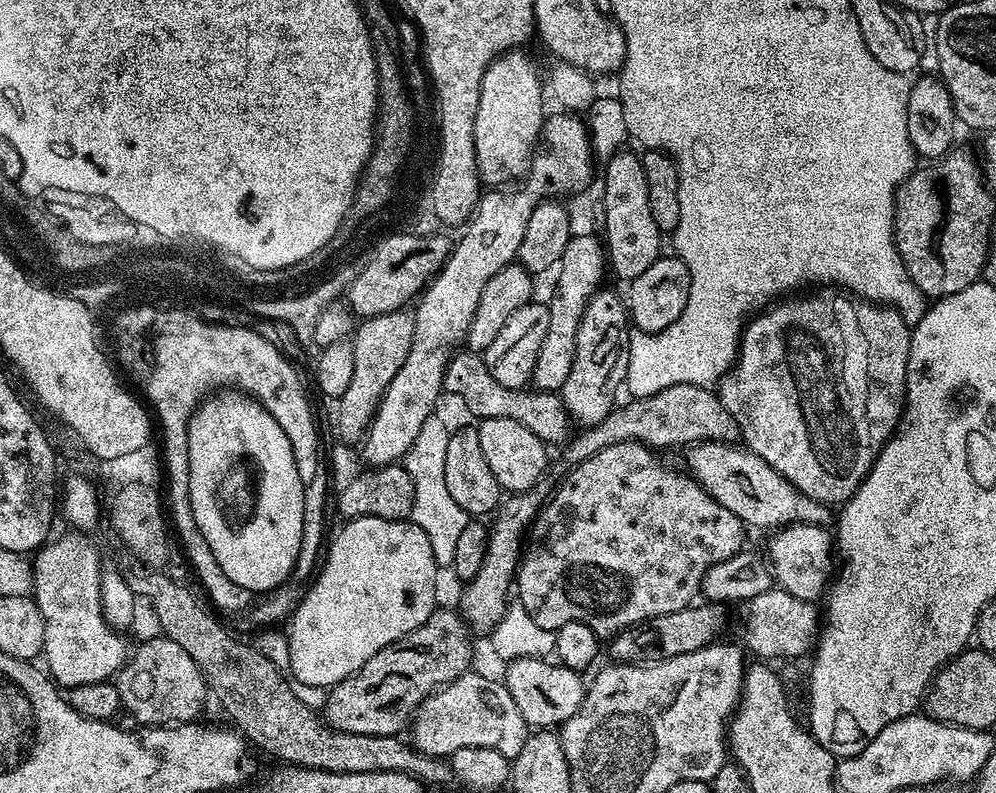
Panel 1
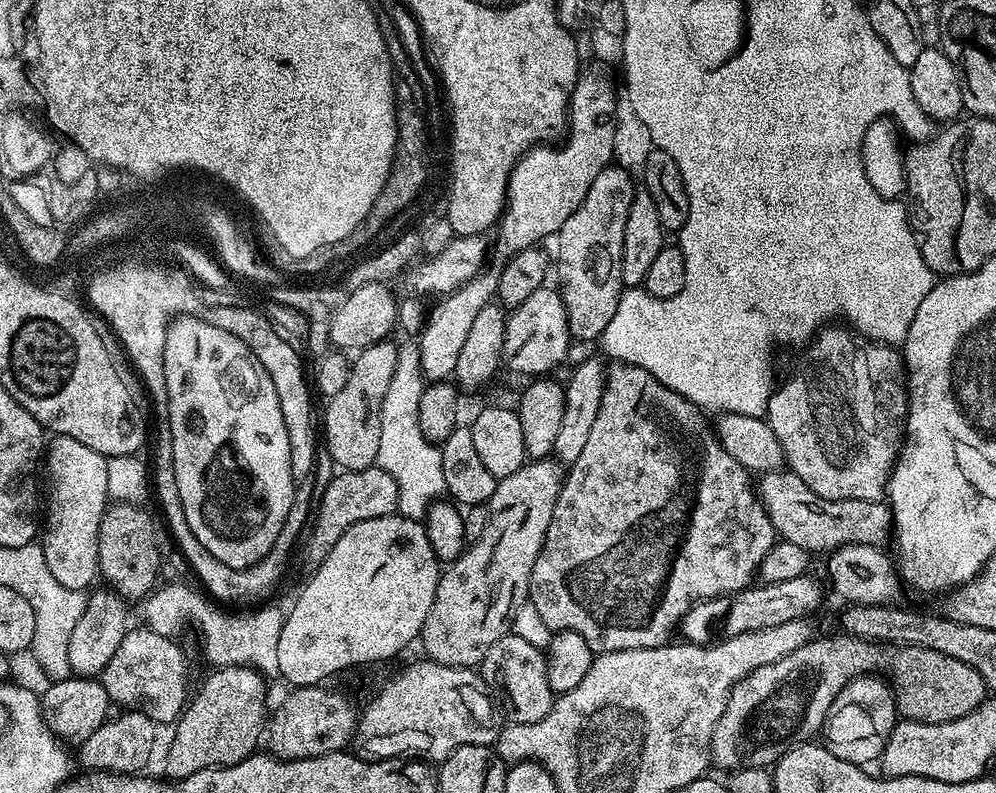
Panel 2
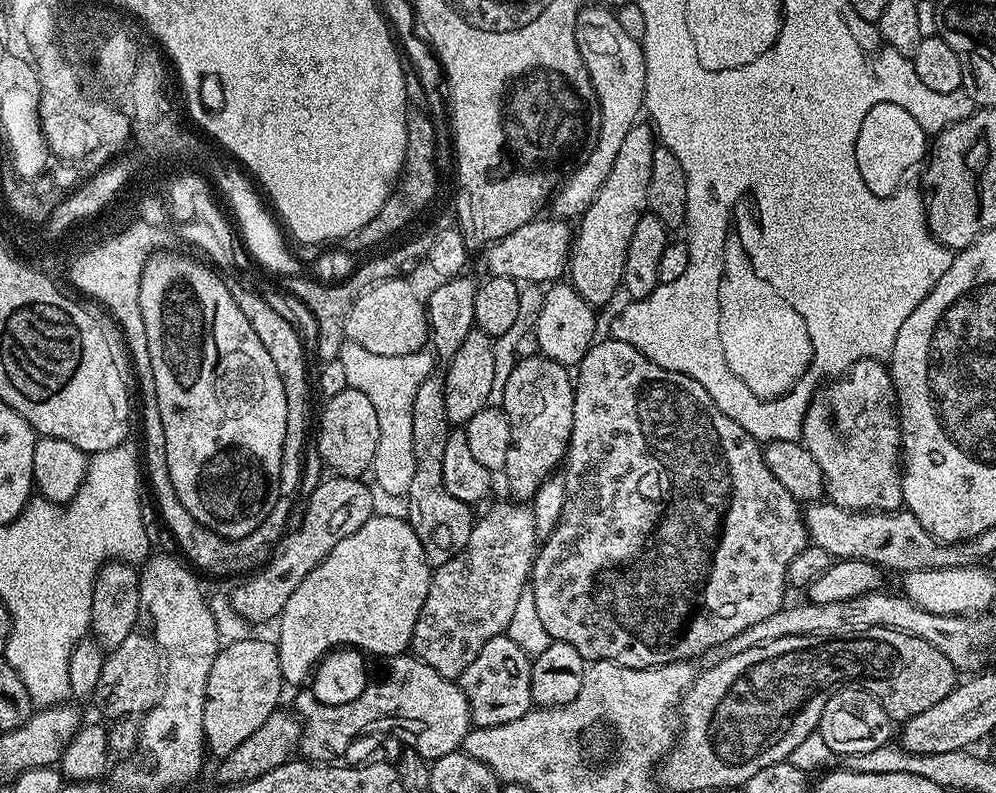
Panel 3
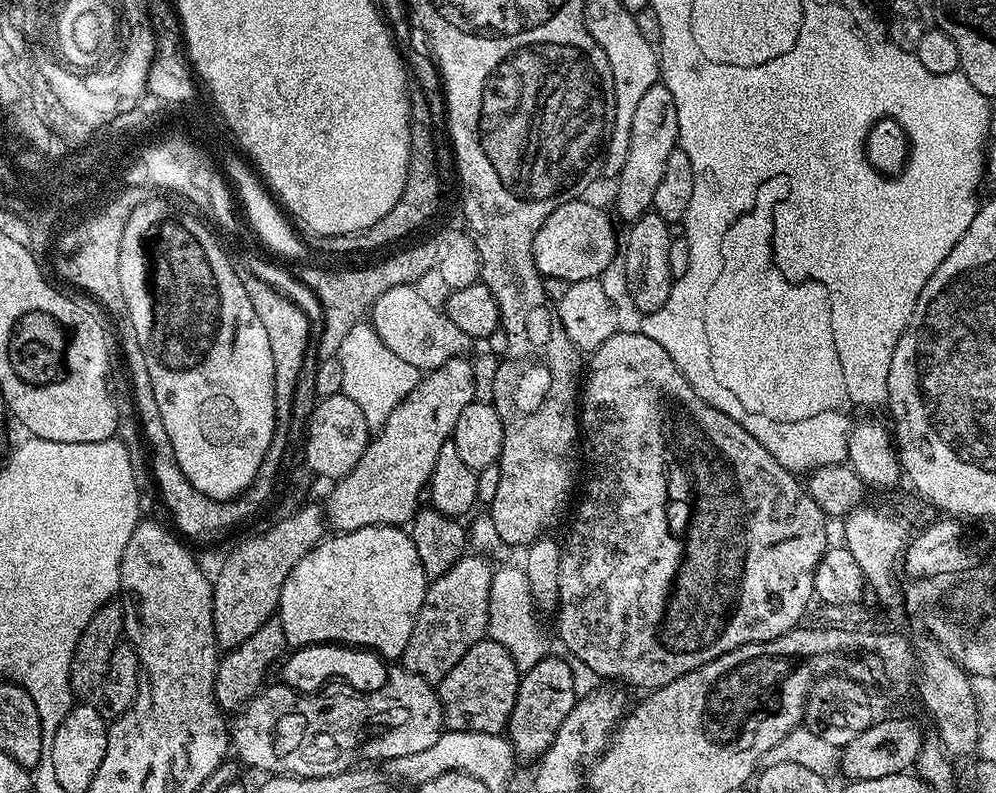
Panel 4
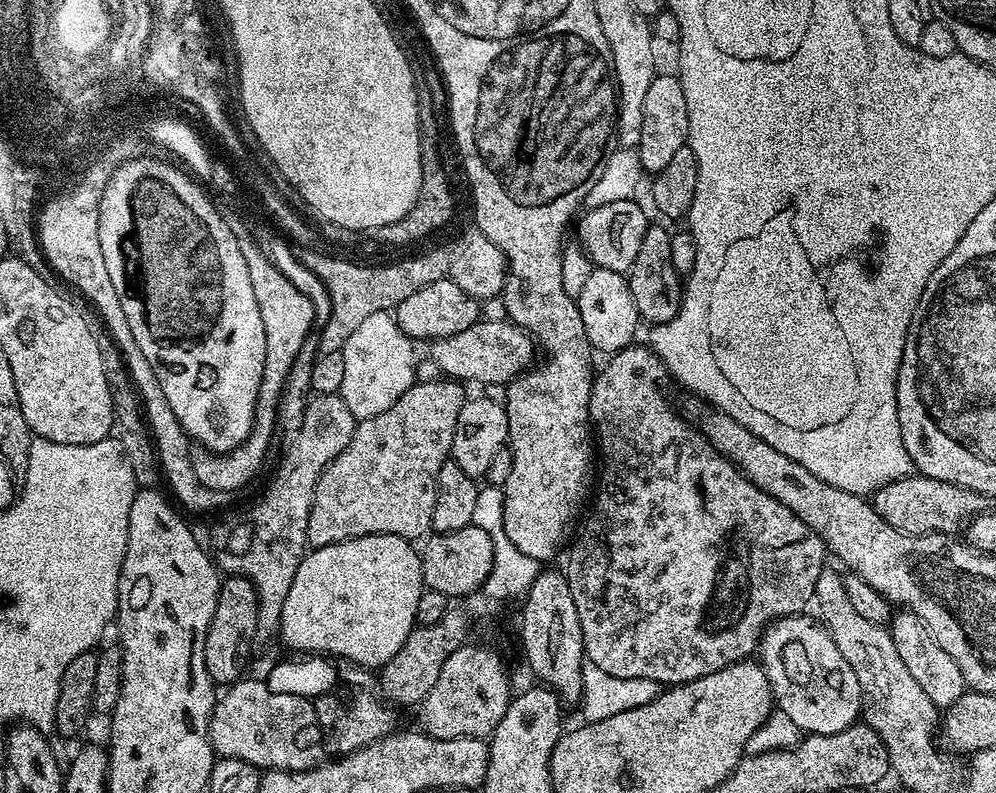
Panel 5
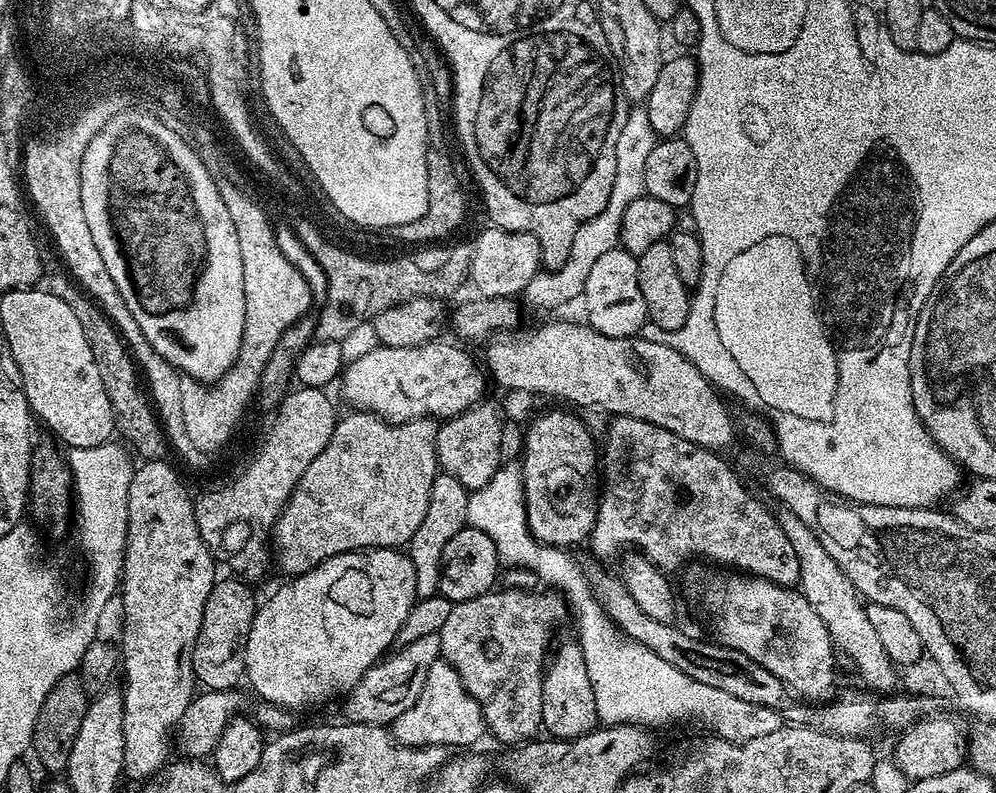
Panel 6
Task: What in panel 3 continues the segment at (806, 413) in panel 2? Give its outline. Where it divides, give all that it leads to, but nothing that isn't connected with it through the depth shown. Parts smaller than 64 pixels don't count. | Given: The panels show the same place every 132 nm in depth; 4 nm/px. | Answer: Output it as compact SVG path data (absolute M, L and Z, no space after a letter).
M859 360L843 376L825 383L808 403L802 443L806 450L810 450L810 458L814 458L822 470L827 499L839 508L844 508L847 512L894 512L903 505L900 414L896 406L892 373L887 363Z

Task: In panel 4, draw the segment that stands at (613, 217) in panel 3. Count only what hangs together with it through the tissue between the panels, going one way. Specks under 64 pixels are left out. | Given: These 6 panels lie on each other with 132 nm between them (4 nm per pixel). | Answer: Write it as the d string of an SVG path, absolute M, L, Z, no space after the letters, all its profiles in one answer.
M658 82L646 90L640 104L634 110L634 122L630 125L630 150L627 151L625 165L618 177L620 189L616 192L616 212L625 222L637 220L652 207L654 190L666 170L666 158L677 148L678 110L674 106L674 94L666 90L663 82Z

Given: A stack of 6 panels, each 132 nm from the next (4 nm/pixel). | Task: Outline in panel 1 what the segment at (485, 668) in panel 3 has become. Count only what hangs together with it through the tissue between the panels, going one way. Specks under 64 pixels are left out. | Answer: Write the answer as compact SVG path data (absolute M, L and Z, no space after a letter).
M518 658L505 668L508 669L502 675L502 682L507 686L510 698L514 698L514 706L518 706L522 718L533 729L555 729L565 724L582 706L586 691L585 677L562 663L548 658Z

